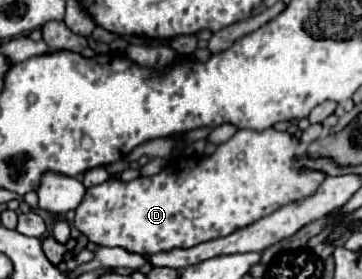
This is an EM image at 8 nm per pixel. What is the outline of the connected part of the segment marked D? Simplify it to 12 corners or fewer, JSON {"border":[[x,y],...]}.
{"border":[[237,130],[201,160],[87,190],[89,242],[157,254],[301,202],[289,132]]}

